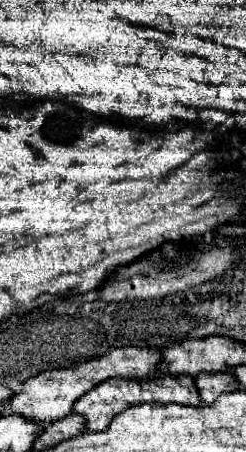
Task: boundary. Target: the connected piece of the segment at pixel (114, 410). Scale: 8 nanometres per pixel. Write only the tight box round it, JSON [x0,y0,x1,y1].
[74,383,126,431]

